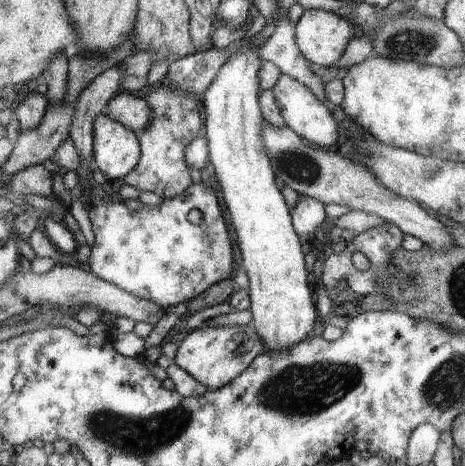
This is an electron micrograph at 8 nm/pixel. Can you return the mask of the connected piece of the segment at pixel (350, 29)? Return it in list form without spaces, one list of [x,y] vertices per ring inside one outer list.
[[[304,10],[296,22],[299,50],[323,68],[331,68],[341,60],[355,34],[353,24],[331,10]]]

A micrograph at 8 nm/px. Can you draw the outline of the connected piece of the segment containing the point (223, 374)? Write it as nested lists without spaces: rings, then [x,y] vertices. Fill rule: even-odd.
[[[251,323],[246,326],[195,328],[177,346],[173,362],[211,391],[219,390],[235,380],[251,366],[257,356],[267,351],[263,338],[257,334]]]

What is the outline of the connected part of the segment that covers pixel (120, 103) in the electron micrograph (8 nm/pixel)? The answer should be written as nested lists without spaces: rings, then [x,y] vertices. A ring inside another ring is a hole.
[[[123,91],[109,101],[106,113],[113,116],[113,120],[117,118],[117,122],[133,129],[139,137],[145,134],[143,130],[151,120],[151,108],[147,100]]]

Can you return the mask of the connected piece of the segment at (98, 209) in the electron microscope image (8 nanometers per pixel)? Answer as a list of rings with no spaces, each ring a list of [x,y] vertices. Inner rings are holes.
[[[200,180],[191,184],[183,195],[162,201],[161,206],[143,205],[139,210],[131,210],[118,198],[108,198],[98,206],[93,206],[88,212],[94,231],[94,245],[88,264],[95,276],[106,280],[109,284],[115,284],[125,292],[139,296],[143,300],[153,300],[161,308],[171,308],[197,298],[213,284],[231,279],[237,266],[233,256],[231,234],[227,230],[221,204],[211,186],[203,184]],[[195,209],[201,212],[199,224],[189,222],[189,212]]]

